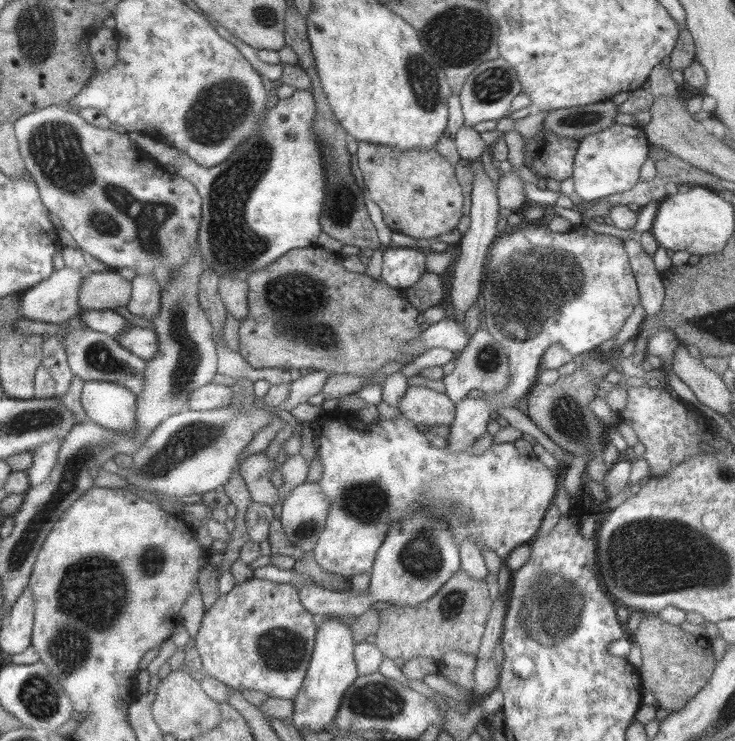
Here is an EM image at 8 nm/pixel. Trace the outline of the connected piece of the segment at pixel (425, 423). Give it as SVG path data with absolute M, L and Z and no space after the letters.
M409 387L398 408L401 416L420 428L452 425L456 415L455 404L446 394L424 387Z

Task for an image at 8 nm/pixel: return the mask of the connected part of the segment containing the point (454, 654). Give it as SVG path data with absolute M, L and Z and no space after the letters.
M452 649L443 658L443 664L438 665L438 672L448 680L465 688L465 690L475 690L477 682L475 679L475 666L477 656L468 656Z

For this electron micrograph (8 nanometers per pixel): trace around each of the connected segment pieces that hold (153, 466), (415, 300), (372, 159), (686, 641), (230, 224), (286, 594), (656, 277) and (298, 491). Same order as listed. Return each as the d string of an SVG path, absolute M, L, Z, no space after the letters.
M231 405L198 412L187 408L160 423L133 457L132 467L121 468L119 475L128 482L127 488L150 490L156 497L175 501L184 496L204 495L222 488L231 479L238 456L274 417L274 412L262 407L248 412L236 412Z
M424 271L418 282L404 290L409 301L421 311L438 304L444 296L442 277L435 272Z
M359 140L357 158L362 171L366 196L376 202L382 210L384 222L392 231L408 234L412 238L436 238L446 232L452 232L464 214L464 192L458 183L455 167L440 155L436 148L417 148L409 151L399 151L393 146L369 143Z
M642 614L636 635L631 637L631 641L642 649L643 663L638 671L644 688L656 695L658 708L667 708L671 713L680 710L708 684L717 665L709 638L688 633L678 625L662 620L658 614Z
M296 90L289 98L279 99L275 102L275 105L269 105L265 110L263 119L259 124L259 127L252 133L245 141L240 141L230 153L228 160L216 164L212 168L204 168L200 164L196 164L194 160L191 160L186 153L181 152L176 147L172 147L170 144L158 138L148 136L144 133L129 133L130 140L140 149L146 151L153 159L158 161L164 166L174 166L177 169L176 174L186 180L189 180L199 192L202 197L202 216L199 224L199 231L197 232L197 238L199 242L199 249L204 259L205 266L208 269L214 270L219 276L229 276L233 279L247 280L248 275L251 272L257 271L259 268L266 267L267 264L279 259L285 252L292 250L293 248L308 248L310 245L316 245L318 236L322 234L323 228L320 224L320 215L324 210L324 201L327 199L327 178L325 177L324 160L322 160L322 153L317 134L313 131L313 124L315 123L315 116L317 113L317 104L310 90Z
M252 577L250 580L247 580L242 584L235 584L229 593L217 596L214 604L207 607L207 610L202 617L198 634L196 635L196 649L198 649L200 660L203 662L201 671L204 672L204 675L216 678L216 680L219 680L220 682L227 684L230 688L234 688L238 691L242 691L243 689L259 690L268 693L270 697L294 700L298 691L302 688L302 683L305 674L307 673L310 659L312 658L312 653L316 644L316 633L318 627L318 619L316 619L304 608L304 606L302 606L299 599L298 588L296 588L293 584L275 583L271 580Z
M625 240L625 249L629 256L630 268L637 280L639 303L648 316L660 312L665 297L664 281L661 272L655 267L653 256L641 247L641 242Z
M308 482L296 485L284 500L281 513L281 523L292 544L303 551L313 551L318 544L320 535L324 532L328 520L328 498L322 494L321 482Z

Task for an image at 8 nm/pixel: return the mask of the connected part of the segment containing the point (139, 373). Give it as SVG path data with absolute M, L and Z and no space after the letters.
M72 327L63 336L63 345L68 354L66 355L68 367L72 370L72 374L78 376L83 382L116 382L128 388L137 397L142 394L146 360L120 346L113 336L96 332L88 327Z

